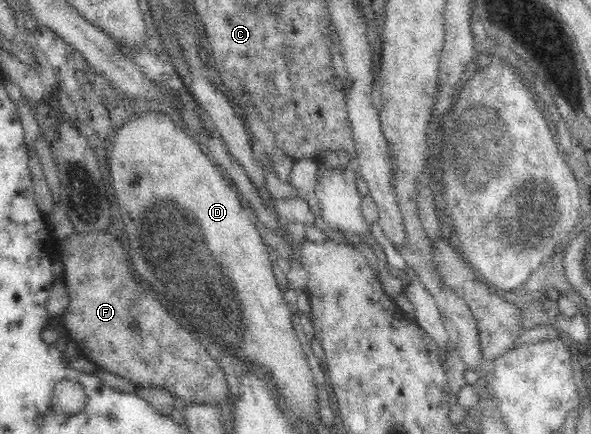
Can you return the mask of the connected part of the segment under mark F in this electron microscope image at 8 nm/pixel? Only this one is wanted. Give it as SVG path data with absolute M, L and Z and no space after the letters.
M73 230L66 239L59 242L58 247L60 248L60 260L63 264L63 281L69 294L69 306L60 317L60 320L63 328L76 342L81 343L82 340L97 340L98 345L103 351L103 355L114 354L115 366L113 371L108 370L108 360L100 360L98 365L96 365L98 368L104 368L104 371L106 372L114 372L114 375L120 374L120 377L124 377L126 382L134 384L137 388L158 387L166 389L175 398L180 398L180 400L185 403L206 402L211 405L221 406L231 397L232 393L228 387L226 377L224 377L224 371L218 365L217 360L210 358L210 356L208 356L208 352L204 350L204 346L202 346L198 340L194 340L194 338L192 338L192 336L190 336L190 334L188 334L188 332L186 332L186 330L184 330L184 328L182 328L182 326L180 326L180 324L178 324L178 322L176 322L176 320L166 312L166 310L162 310L162 308L158 306L158 302L154 302L154 298L144 298L144 296L148 296L148 292L144 292L144 288L138 288L138 284L134 282L134 276L132 276L130 266L128 266L128 253L124 251L124 248L122 248L120 242L115 236L112 236L112 234L106 231L78 233L78 231Z

